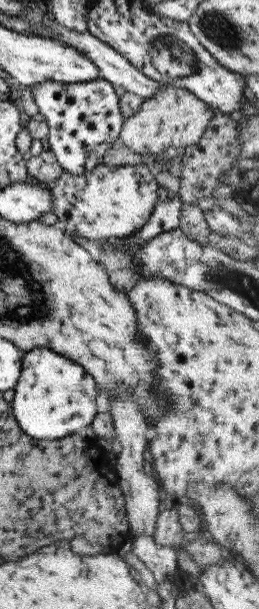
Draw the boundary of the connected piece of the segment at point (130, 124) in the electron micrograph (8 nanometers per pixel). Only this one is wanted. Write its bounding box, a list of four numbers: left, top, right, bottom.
[119,84,214,155]

